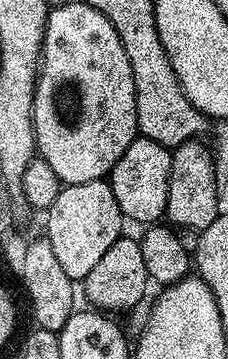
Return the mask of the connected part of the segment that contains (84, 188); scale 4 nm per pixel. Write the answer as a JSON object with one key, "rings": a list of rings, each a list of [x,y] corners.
{"rings":[[[104,179],[61,186],[54,205],[47,209],[46,218],[46,236],[50,239],[51,248],[63,272],[73,281],[83,281],[88,276],[106,249],[122,238],[123,231],[120,230],[126,226],[124,214],[118,209],[118,201],[114,201],[112,184]]]}

